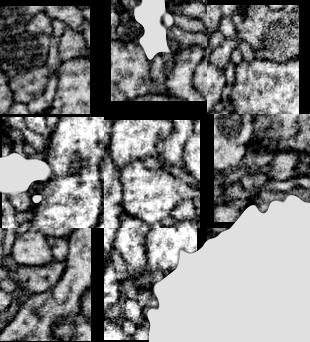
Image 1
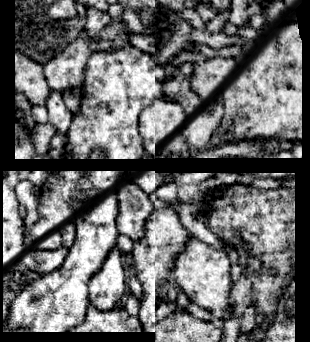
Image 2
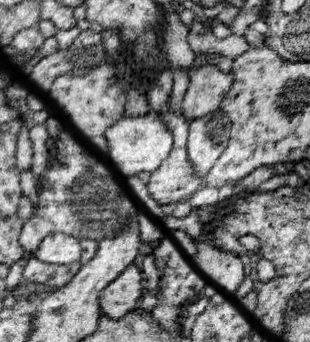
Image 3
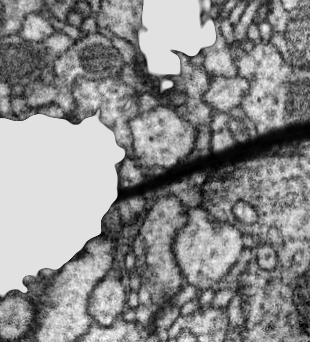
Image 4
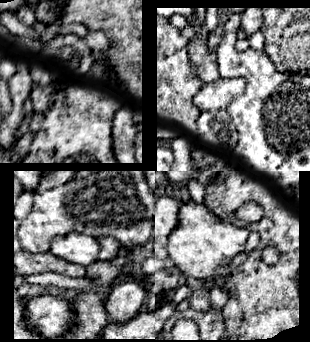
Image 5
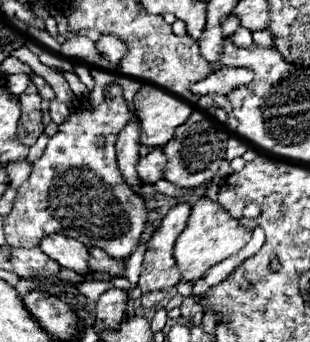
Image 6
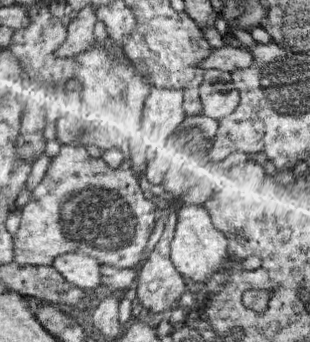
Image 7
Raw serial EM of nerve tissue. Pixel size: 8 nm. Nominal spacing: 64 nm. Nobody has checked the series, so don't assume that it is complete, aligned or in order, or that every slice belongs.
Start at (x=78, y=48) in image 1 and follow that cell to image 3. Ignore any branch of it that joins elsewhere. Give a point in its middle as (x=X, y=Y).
(x=65, y=37)

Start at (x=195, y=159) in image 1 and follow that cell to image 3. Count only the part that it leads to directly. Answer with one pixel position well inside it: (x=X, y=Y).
(x=207, y=137)

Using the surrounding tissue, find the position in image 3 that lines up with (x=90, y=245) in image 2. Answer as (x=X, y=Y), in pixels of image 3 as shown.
(x=109, y=258)

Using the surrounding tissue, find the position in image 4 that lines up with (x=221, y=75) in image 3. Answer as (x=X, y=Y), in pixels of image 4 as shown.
(x=235, y=82)

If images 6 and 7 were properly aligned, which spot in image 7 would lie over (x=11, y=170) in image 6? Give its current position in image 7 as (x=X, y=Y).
(x=14, y=192)

